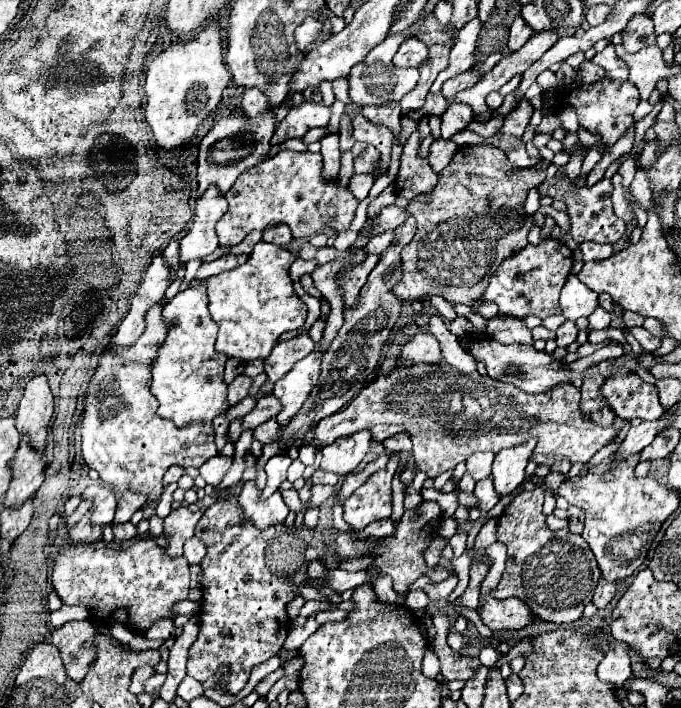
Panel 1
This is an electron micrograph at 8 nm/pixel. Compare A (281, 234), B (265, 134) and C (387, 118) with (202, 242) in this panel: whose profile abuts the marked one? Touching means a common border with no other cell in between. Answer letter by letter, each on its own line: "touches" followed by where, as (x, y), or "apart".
A: apart
B: touches (207, 190)
C: apart

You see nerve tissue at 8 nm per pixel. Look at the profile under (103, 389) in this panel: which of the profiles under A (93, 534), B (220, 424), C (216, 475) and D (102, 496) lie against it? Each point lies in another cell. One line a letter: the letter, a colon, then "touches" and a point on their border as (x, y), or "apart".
A: apart
B: touches (214, 437)
C: touches (207, 459)
D: touches (109, 488)

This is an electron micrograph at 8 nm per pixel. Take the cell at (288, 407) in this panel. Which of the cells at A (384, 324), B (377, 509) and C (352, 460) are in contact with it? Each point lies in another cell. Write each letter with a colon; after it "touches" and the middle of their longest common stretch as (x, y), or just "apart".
A: touches (308, 393)
B: apart
C: apart

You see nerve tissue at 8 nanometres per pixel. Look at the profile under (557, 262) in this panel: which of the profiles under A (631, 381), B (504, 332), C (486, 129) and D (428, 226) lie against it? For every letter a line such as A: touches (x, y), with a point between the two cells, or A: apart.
A: apart
B: touches (515, 317)
C: apart
D: touches (497, 268)

